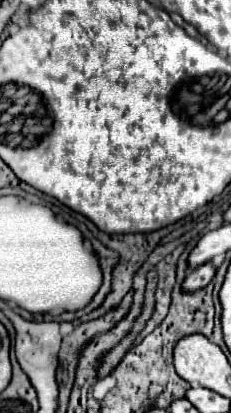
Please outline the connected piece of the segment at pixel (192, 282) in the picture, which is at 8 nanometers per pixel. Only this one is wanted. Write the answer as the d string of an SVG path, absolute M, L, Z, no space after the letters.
M203 264L203 266L191 270L191 272L185 276L185 280L183 280L183 284L181 284L181 290L183 290L183 292L201 290L203 286L207 286L207 284L213 280L213 276L215 276L213 266L211 266L211 264Z

